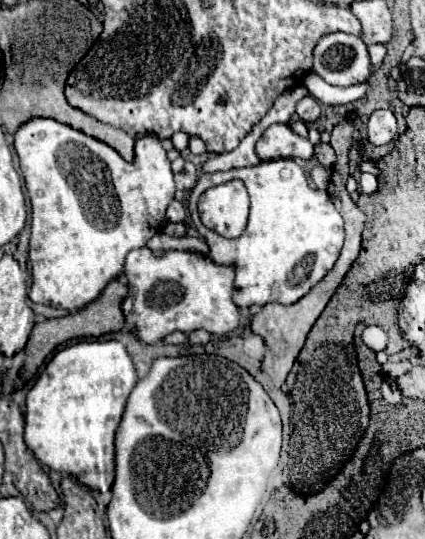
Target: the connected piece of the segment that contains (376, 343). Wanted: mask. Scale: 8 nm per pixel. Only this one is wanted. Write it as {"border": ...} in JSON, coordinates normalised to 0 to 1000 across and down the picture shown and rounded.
{"border":[[[875,603],[875,607],[861,607],[856,610],[856,618],[852,618],[852,633],[875,647],[875,651],[904,651],[908,647],[908,636],[913,636],[913,622],[894,610],[894,607],[885,607],[885,603]]]}

